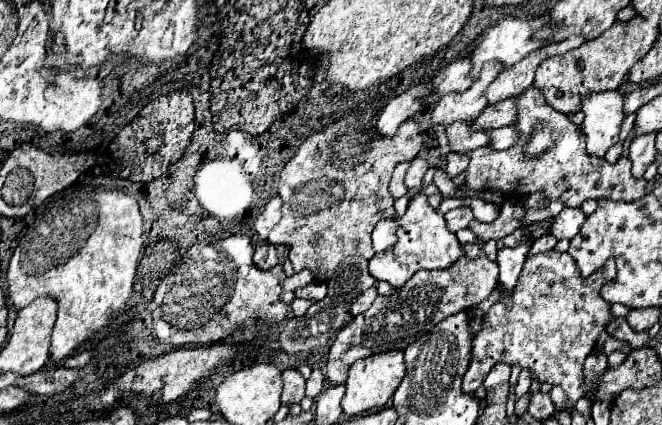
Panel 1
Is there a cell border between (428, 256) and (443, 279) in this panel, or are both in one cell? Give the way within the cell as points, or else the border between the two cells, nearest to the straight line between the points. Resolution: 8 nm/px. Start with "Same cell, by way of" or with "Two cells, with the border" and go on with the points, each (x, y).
Two cells, with the border (397, 289), (400, 289), (416, 272), (423, 270), (434, 271), (435, 269), (445, 270), (465, 255)

